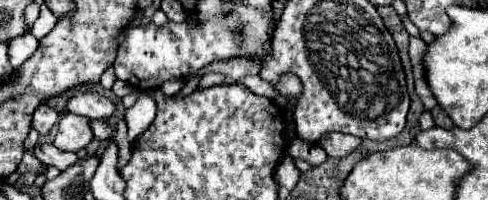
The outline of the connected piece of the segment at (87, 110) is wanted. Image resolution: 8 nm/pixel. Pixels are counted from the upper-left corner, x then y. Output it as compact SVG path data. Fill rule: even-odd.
M79 92L69 100L67 110L89 120L109 120L115 114L115 104L97 92Z

